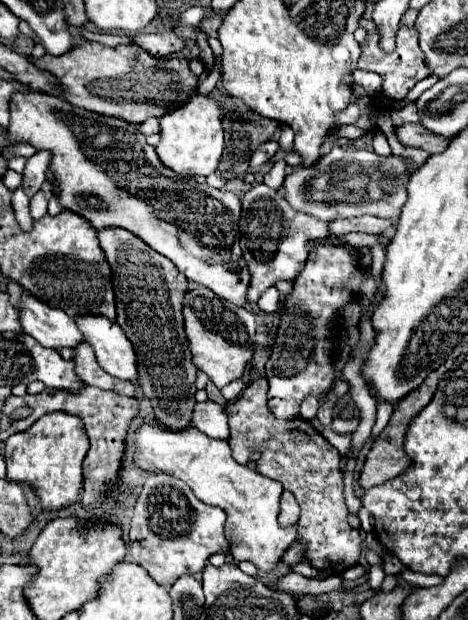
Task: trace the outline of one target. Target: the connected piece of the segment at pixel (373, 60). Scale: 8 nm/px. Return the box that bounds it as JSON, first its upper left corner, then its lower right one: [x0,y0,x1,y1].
[357,28,431,100]

